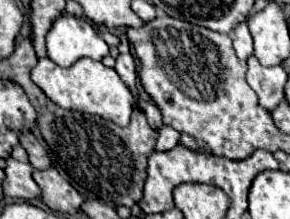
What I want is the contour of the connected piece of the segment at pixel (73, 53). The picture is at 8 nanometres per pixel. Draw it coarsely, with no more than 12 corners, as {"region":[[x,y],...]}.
{"region":[[62,16],[46,34],[48,58],[102,60],[108,44],[92,22]]}

